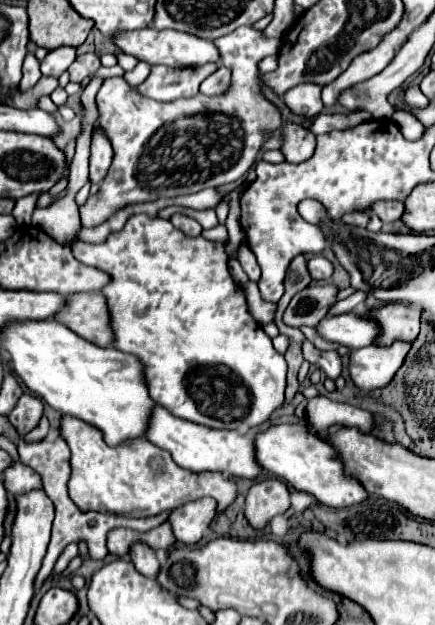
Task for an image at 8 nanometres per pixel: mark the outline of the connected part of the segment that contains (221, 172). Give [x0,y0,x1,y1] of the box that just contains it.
[80,27,282,227]

